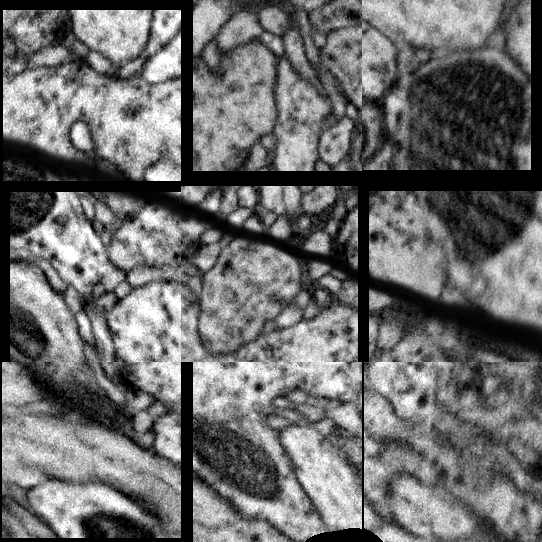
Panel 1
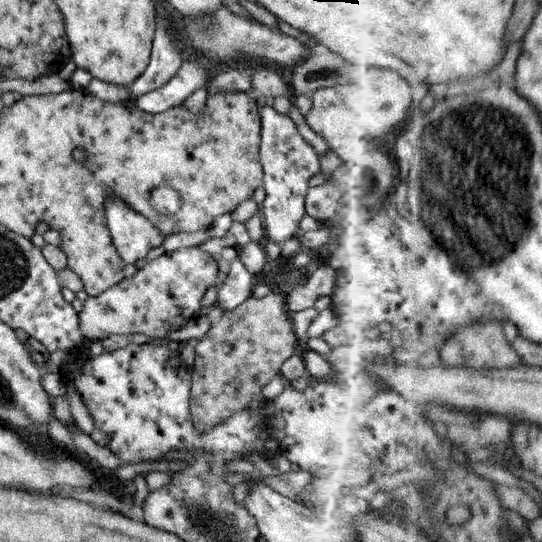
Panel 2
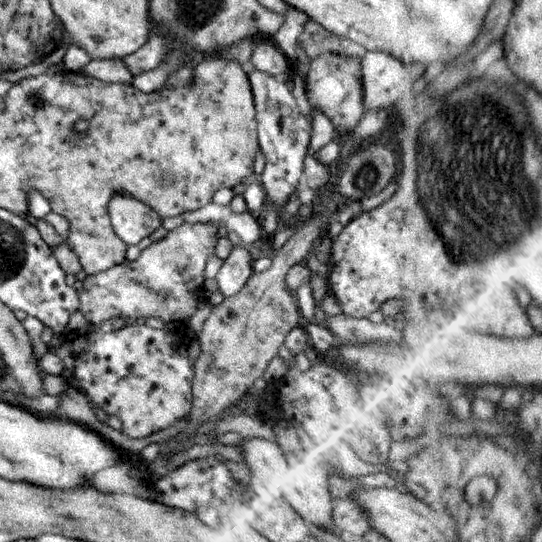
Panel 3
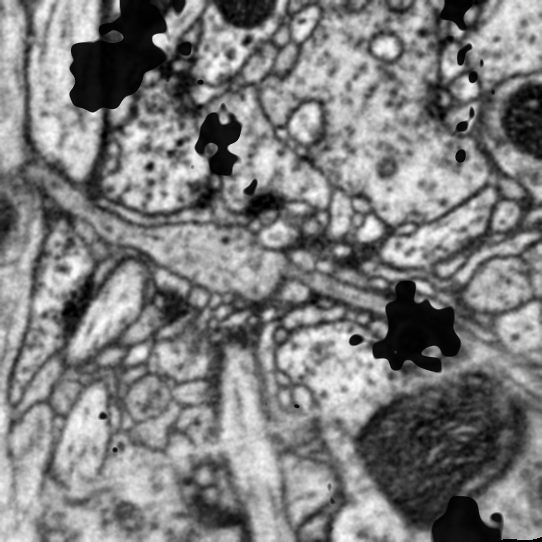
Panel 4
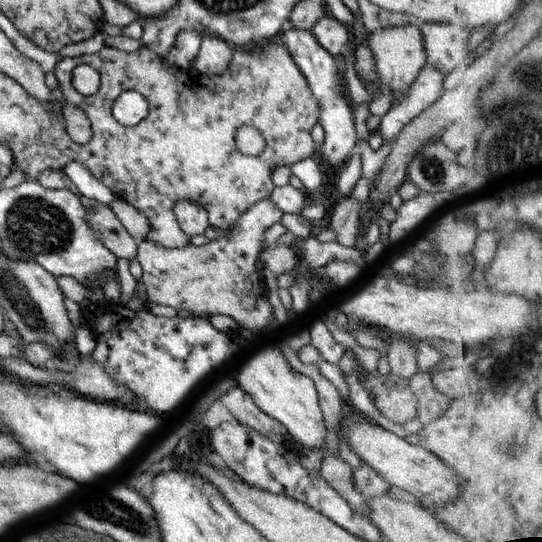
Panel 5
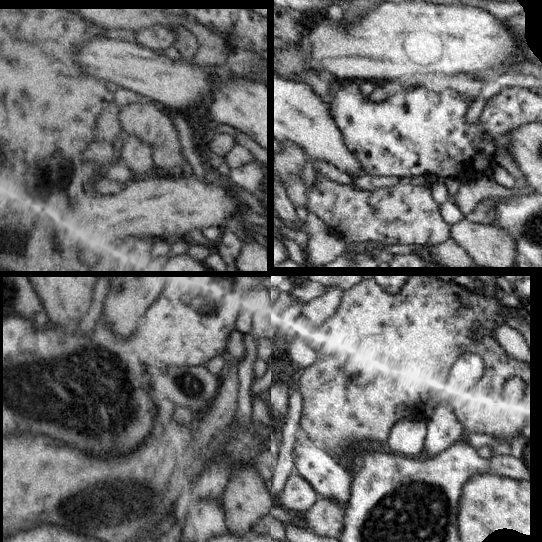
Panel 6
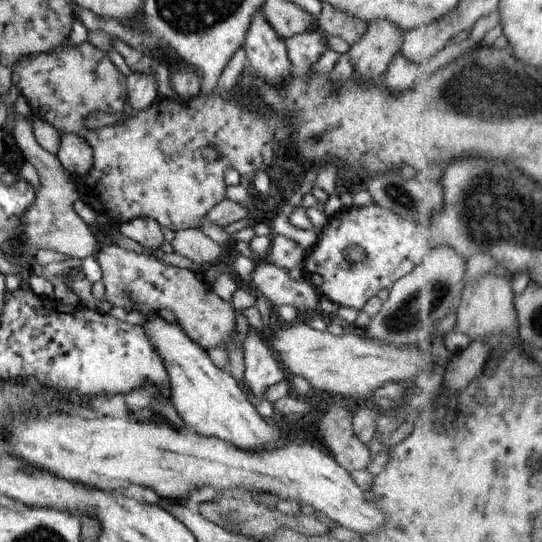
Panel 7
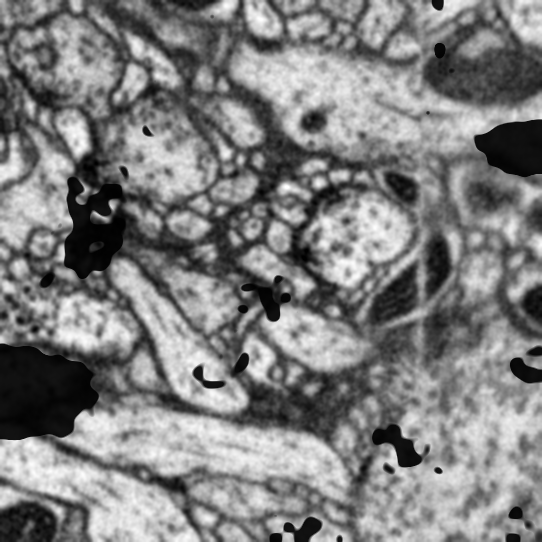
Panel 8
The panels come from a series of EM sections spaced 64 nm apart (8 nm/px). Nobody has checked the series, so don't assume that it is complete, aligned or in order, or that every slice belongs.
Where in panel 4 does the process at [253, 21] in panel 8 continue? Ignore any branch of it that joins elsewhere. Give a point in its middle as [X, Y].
[430, 244]

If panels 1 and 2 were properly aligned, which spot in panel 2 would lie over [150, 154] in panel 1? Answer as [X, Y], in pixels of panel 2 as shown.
[149, 176]

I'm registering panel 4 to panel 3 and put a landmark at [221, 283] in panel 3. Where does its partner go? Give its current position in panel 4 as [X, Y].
[275, 223]

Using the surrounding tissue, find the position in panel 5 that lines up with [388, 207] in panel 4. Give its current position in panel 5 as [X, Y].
[289, 149]

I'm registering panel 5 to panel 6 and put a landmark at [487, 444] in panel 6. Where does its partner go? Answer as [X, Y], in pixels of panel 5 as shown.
[135, 38]

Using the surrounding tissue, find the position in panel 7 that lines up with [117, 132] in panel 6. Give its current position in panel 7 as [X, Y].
[380, 444]

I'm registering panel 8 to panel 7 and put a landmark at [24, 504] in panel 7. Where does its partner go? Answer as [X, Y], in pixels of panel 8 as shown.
[18, 482]

